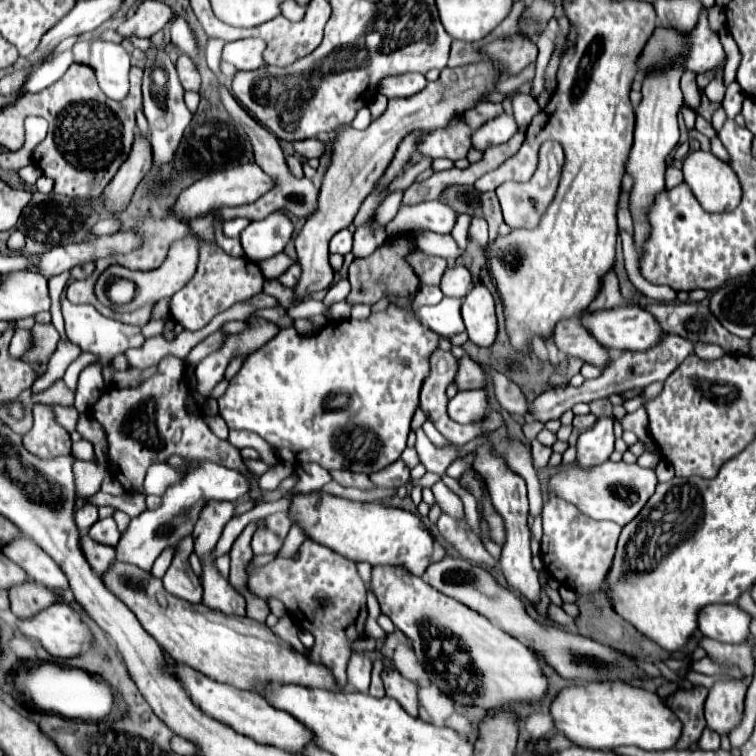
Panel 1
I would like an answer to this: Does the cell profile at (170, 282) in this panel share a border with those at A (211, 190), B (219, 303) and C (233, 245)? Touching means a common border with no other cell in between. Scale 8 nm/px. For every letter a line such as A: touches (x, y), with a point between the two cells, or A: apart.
A: touches (200, 216)
B: touches (196, 266)
C: touches (214, 232)

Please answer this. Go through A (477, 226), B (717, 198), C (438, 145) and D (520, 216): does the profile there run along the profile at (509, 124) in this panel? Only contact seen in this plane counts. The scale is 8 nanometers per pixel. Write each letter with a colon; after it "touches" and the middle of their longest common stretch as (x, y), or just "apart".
A: apart
B: apart
C: touches (470, 139)
D: apart

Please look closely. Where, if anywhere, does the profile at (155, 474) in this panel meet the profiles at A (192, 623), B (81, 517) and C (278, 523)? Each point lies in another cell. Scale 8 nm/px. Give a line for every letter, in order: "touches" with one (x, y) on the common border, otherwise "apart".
A: apart
B: apart
C: apart

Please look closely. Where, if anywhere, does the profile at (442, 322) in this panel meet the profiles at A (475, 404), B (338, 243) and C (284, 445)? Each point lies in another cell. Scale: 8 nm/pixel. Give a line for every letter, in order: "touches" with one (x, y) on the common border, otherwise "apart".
A: apart
B: apart
C: touches (424, 322)

